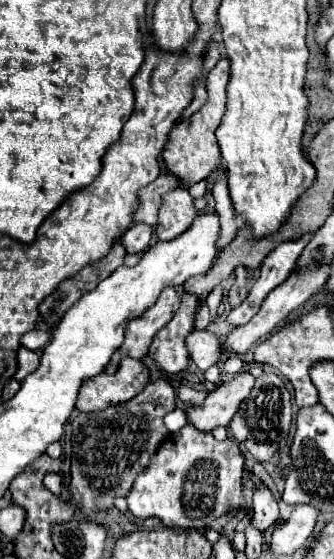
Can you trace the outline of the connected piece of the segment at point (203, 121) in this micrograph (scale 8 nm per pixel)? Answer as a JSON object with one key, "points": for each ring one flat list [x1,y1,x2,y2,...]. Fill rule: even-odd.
{"points":[[221,59,215,69,211,69,211,73,207,75,207,93,209,93,209,99,207,103,197,111,193,113,189,119,185,119,183,123,175,125,173,131,169,133,169,141,167,141,167,147,165,147,165,165,167,165,167,171,171,171,173,175,177,175,181,181,183,181,183,187,191,187,193,183,209,177,221,163,223,163,223,157,219,153,219,145,217,145,217,139,215,139,215,129,219,127,223,115,225,115,225,109,227,109,227,83,229,83,229,59]]}

